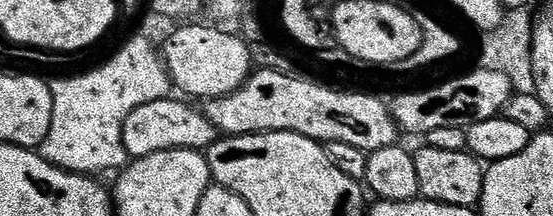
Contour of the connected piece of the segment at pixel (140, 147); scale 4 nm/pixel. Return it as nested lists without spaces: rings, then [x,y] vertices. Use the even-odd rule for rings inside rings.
[[[167,98],[156,102],[144,102],[144,106],[136,106],[132,114],[124,122],[122,141],[126,147],[126,155],[130,158],[160,154],[164,150],[180,150],[190,148],[193,152],[208,150],[220,138],[220,131],[206,116],[201,107],[193,108],[185,99]]]

